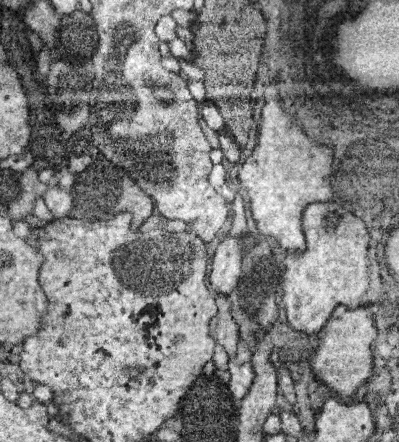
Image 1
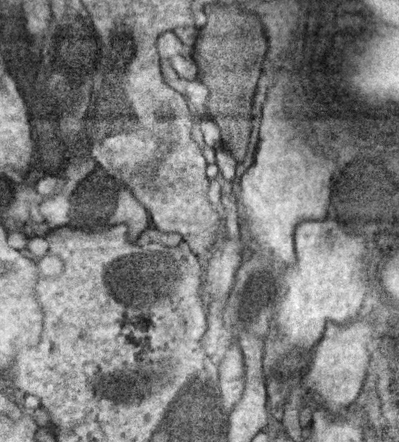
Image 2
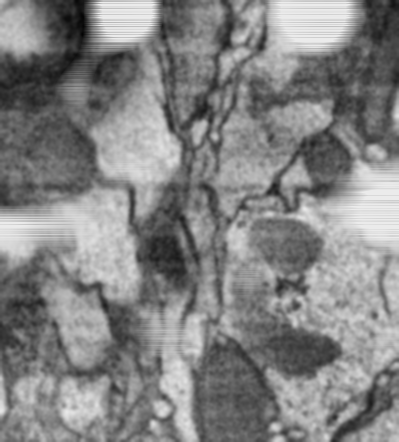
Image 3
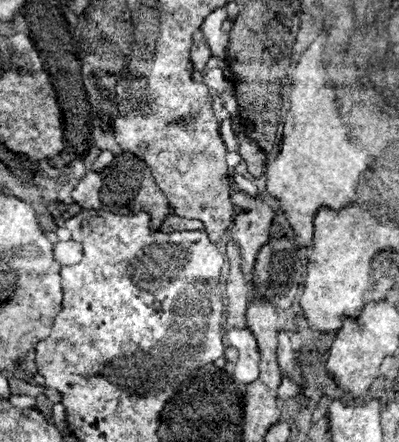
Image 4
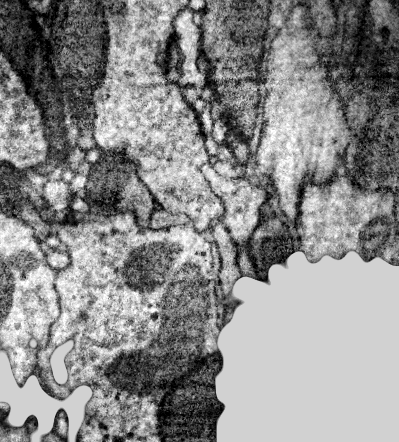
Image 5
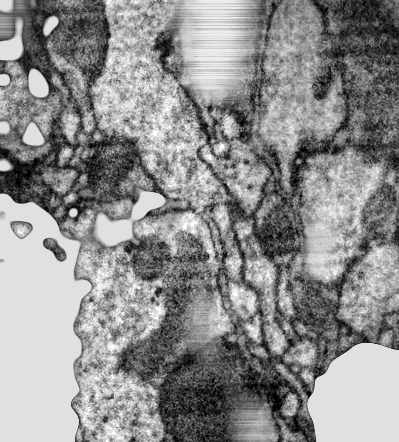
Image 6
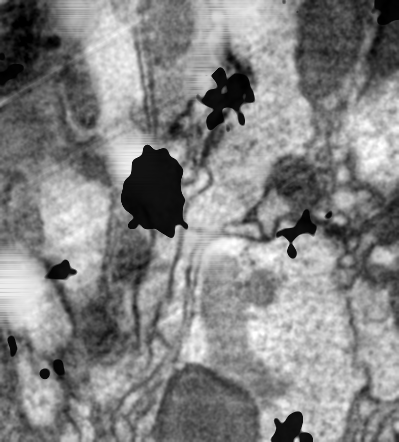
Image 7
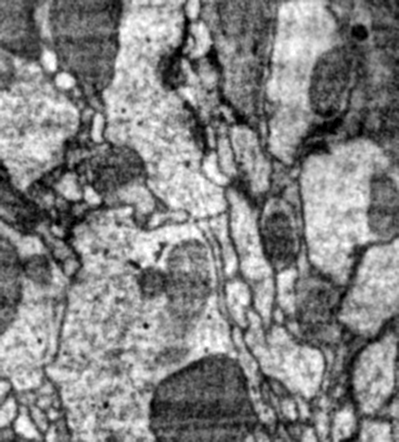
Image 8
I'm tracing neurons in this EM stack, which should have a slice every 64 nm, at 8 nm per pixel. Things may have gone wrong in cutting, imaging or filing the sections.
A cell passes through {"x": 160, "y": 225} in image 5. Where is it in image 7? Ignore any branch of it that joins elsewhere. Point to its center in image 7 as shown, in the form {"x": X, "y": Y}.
{"x": 250, "y": 229}

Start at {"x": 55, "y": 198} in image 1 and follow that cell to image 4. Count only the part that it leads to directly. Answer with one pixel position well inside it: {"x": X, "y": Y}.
{"x": 88, "y": 191}

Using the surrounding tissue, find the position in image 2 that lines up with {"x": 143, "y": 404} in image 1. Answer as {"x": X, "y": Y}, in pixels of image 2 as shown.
{"x": 131, "y": 418}

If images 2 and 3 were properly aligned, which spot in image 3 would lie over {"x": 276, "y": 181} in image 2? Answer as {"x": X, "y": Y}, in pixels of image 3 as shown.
{"x": 149, "y": 148}

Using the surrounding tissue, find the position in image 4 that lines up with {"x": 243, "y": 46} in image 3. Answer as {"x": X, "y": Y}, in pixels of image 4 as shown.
{"x": 210, "y": 70}

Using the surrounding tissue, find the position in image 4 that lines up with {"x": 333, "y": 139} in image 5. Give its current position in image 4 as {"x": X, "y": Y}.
{"x": 353, "y": 157}

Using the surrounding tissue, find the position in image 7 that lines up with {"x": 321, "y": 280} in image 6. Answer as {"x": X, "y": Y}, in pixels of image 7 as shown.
{"x": 91, "y": 309}

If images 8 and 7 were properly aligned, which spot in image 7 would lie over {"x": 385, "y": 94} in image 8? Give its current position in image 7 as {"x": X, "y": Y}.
{"x": 26, "y": 104}

